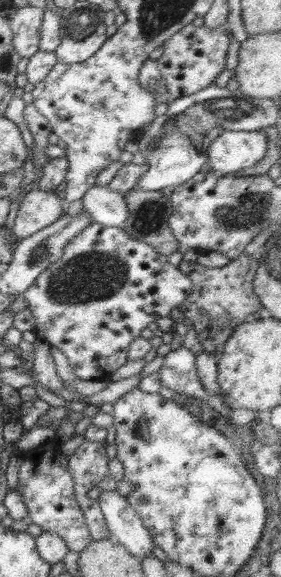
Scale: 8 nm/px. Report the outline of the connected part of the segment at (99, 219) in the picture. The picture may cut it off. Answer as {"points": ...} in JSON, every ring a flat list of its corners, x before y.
{"points":[[105,185,88,188,82,201,83,208,89,213,93,223,122,227,129,216,124,195]]}

